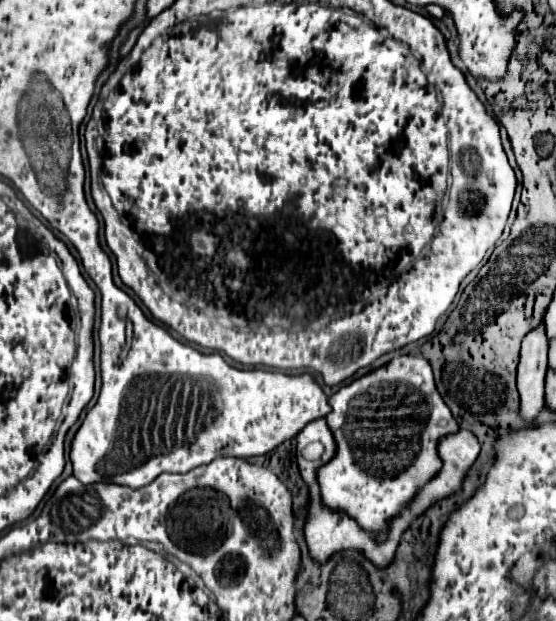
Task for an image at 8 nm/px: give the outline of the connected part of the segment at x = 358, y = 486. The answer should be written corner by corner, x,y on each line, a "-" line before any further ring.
396,355
390,363
340,387
328,401
332,411
326,415
326,421
336,439
336,457
318,469
322,499
332,509
348,511
366,531
374,531
378,539
384,539
388,519
414,497
420,485
438,473
442,463
436,453
436,443
440,437
458,431
458,425
438,395
430,363
424,357

